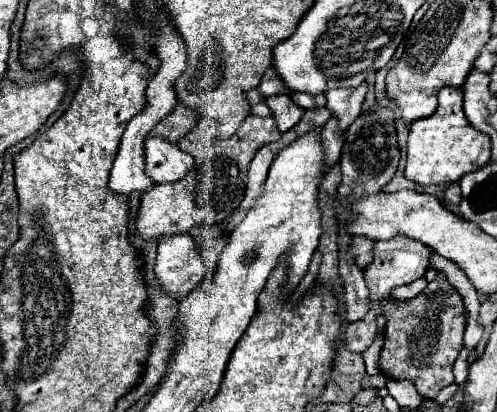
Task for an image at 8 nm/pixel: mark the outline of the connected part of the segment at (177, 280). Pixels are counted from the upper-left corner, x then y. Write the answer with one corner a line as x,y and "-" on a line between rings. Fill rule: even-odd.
189,233
165,235
159,241
155,275
163,291
173,297
185,297
201,283
205,265

